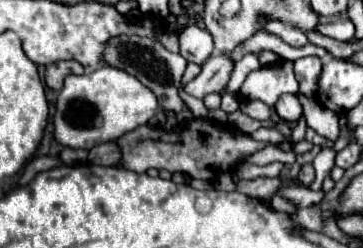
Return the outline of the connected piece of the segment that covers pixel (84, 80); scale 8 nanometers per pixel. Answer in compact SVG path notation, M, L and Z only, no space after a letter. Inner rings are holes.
M103 65L91 75L67 75L65 87L61 89L55 105L53 135L65 147L89 151L95 145L109 143L119 135L149 123L157 109L159 103L155 93L135 75L113 65Z

